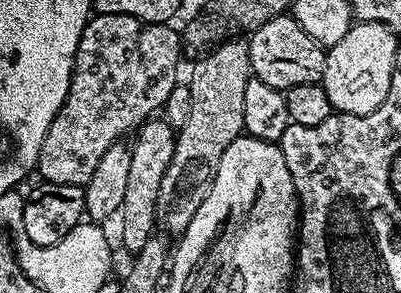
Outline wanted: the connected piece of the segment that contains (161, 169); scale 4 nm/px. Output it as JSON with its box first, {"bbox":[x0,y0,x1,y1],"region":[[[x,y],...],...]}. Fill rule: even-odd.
{"bbox":[120,118,177,254],"region":[[[150,118],[139,127],[136,137],[138,138],[131,147],[132,161],[127,177],[127,191],[124,192],[124,204],[120,211],[123,244],[121,247],[131,254],[144,248],[148,240],[155,235],[160,183],[175,152],[177,133],[165,119]]]}

